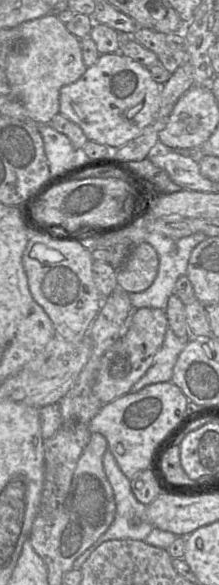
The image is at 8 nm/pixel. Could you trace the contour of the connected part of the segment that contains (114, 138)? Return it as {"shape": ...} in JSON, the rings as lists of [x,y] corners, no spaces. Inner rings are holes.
{"shape":[[[119,52],[100,54],[97,62],[88,67],[76,82],[60,89],[60,113],[79,125],[89,141],[110,148],[119,148],[138,137],[157,118],[160,102],[161,86],[154,81],[150,71]]]}

